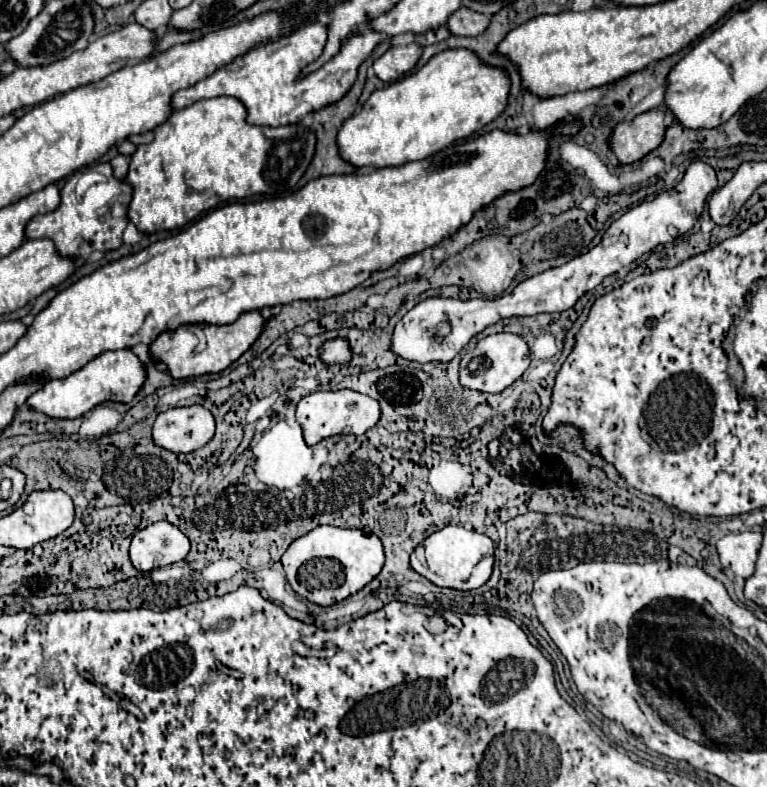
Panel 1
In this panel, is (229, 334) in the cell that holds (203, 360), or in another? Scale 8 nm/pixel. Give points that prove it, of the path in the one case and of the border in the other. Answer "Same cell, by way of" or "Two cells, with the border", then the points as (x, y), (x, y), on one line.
Same cell, by way of (221, 352)

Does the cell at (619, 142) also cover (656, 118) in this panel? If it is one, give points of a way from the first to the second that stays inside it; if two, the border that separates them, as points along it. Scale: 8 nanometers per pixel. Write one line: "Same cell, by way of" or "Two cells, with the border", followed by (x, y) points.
Same cell, by way of (638, 130)

